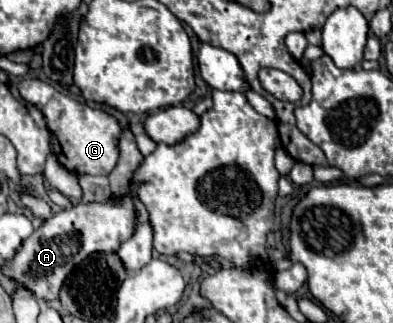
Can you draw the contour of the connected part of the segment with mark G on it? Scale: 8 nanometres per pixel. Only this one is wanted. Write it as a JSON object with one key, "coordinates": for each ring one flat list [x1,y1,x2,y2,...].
{"coordinates":[[22,79,18,83,18,91,22,99,36,105,46,117,46,125,52,135,52,153,68,171,78,175,108,175,114,169,118,161,118,139,122,135,122,127,110,113,92,109,40,79]]}

